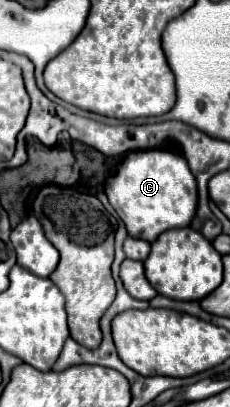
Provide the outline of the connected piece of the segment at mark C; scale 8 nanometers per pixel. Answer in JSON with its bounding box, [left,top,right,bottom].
[104,149,196,241]

